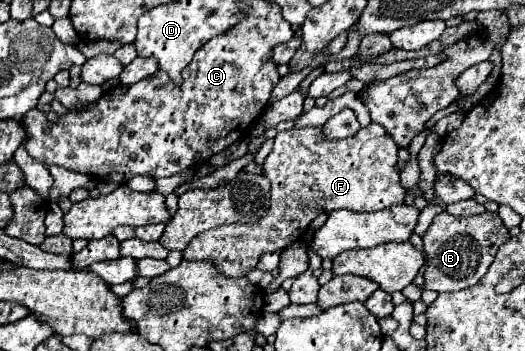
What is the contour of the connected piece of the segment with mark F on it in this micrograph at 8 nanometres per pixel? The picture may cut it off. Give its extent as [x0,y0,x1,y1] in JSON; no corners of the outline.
[184,124,406,278]

